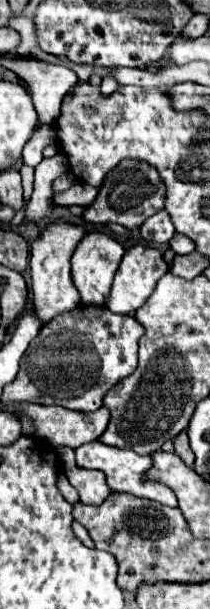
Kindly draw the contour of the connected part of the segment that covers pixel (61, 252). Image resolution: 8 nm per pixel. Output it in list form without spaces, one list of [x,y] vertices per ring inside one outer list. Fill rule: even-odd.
[[[55,219],[45,227],[45,231],[31,245],[29,269],[31,269],[31,279],[33,279],[35,309],[43,323],[51,321],[59,313],[73,311],[81,301],[79,293],[71,281],[71,263],[69,261],[71,261],[71,255],[73,255],[77,243],[83,239],[85,233],[87,233],[87,229],[81,225],[71,225],[63,219]]]

